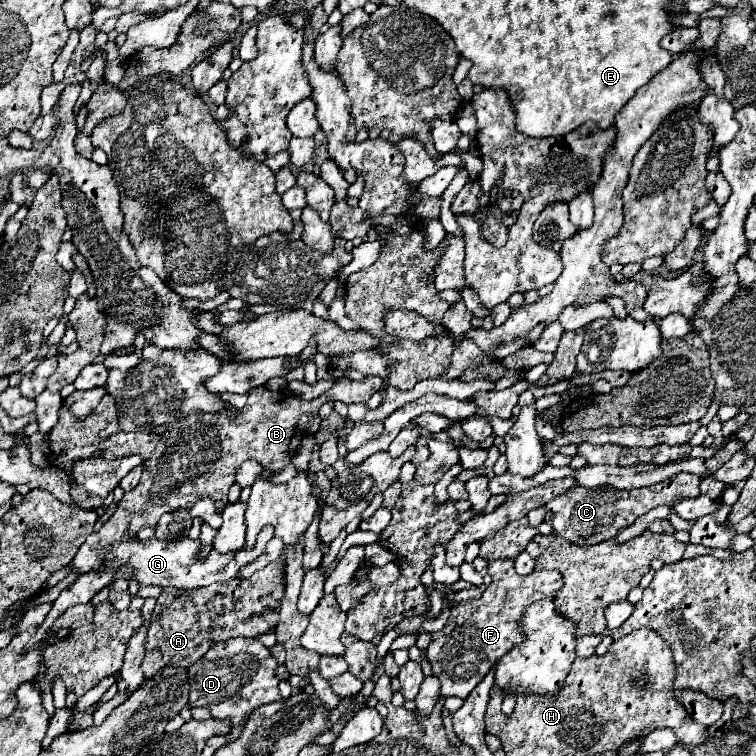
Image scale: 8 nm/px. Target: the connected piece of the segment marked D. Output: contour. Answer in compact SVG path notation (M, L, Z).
M231 638L219 642L207 652L207 656L203 656L203 660L197 660L187 670L191 684L189 706L205 706L215 718L229 718L233 726L239 726L253 708L271 704L271 700L281 700L275 668L277 660L257 638Z

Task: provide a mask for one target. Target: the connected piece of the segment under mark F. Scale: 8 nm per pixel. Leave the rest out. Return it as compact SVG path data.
M493 560L489 562L489 568L493 580L485 588L485 594L479 600L467 600L453 606L445 628L431 634L427 660L433 666L433 674L441 680L441 696L445 698L467 698L495 662L525 640L523 628L519 628L525 608L545 598L553 600L563 586L559 570L539 570L519 576L513 568L513 560Z

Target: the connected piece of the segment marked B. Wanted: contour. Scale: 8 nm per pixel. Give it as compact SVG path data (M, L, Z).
M365 376L363 380L341 380L321 398L311 402L285 390L273 392L269 388L253 388L249 392L245 408L241 408L237 414L221 410L215 414L195 412L185 416L161 436L159 448L155 448L153 456L145 460L145 470L135 490L125 492L123 500L117 506L117 512L77 550L75 560L71 560L73 572L85 574L98 569L107 546L119 540L123 532L137 534L147 524L155 526L165 512L173 512L179 508L189 510L193 508L197 498L213 498L219 510L223 510L227 504L227 490L235 482L235 472L241 462L257 458L257 462L267 470L283 470L295 456L305 436L305 426L309 418L319 412L325 400L331 398L345 404L365 404L381 386L383 378L379 376Z

